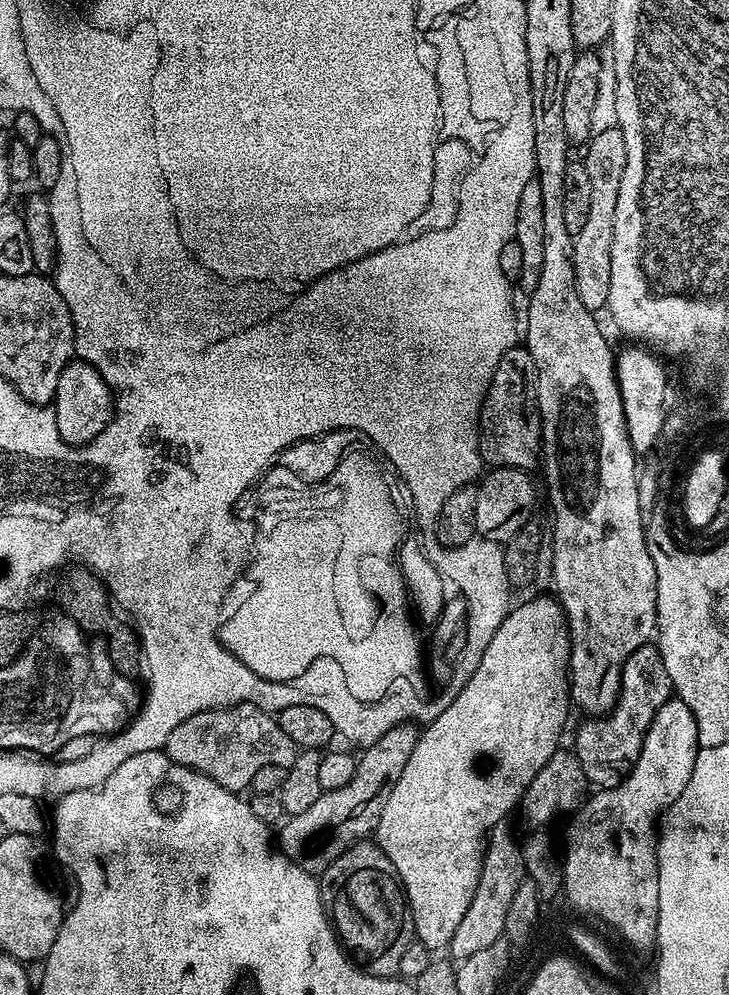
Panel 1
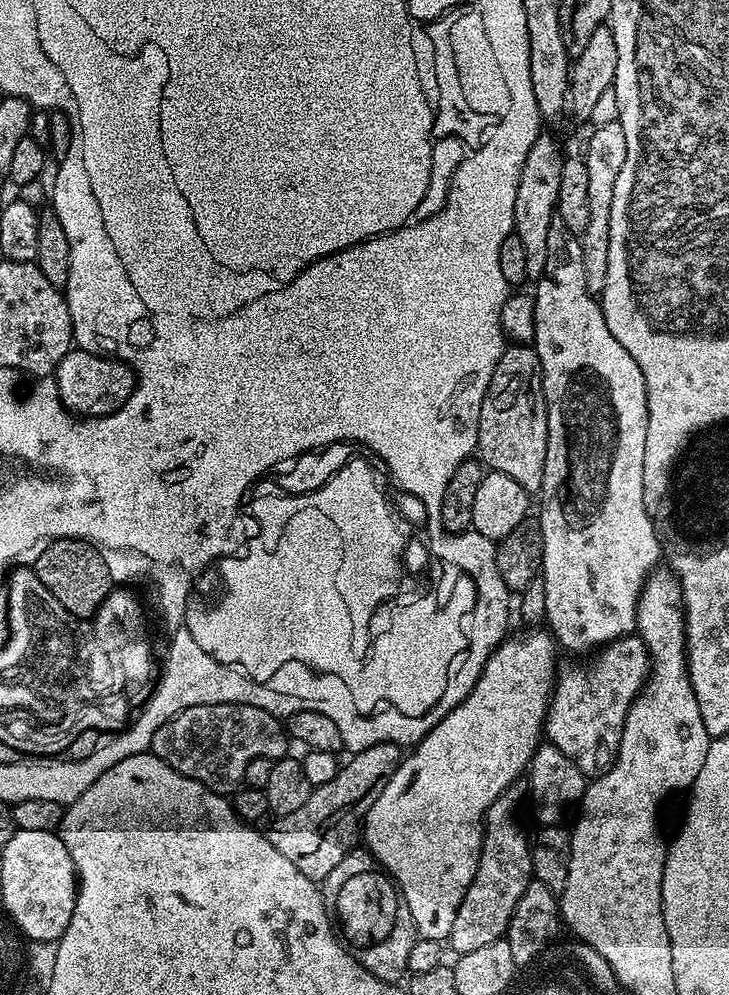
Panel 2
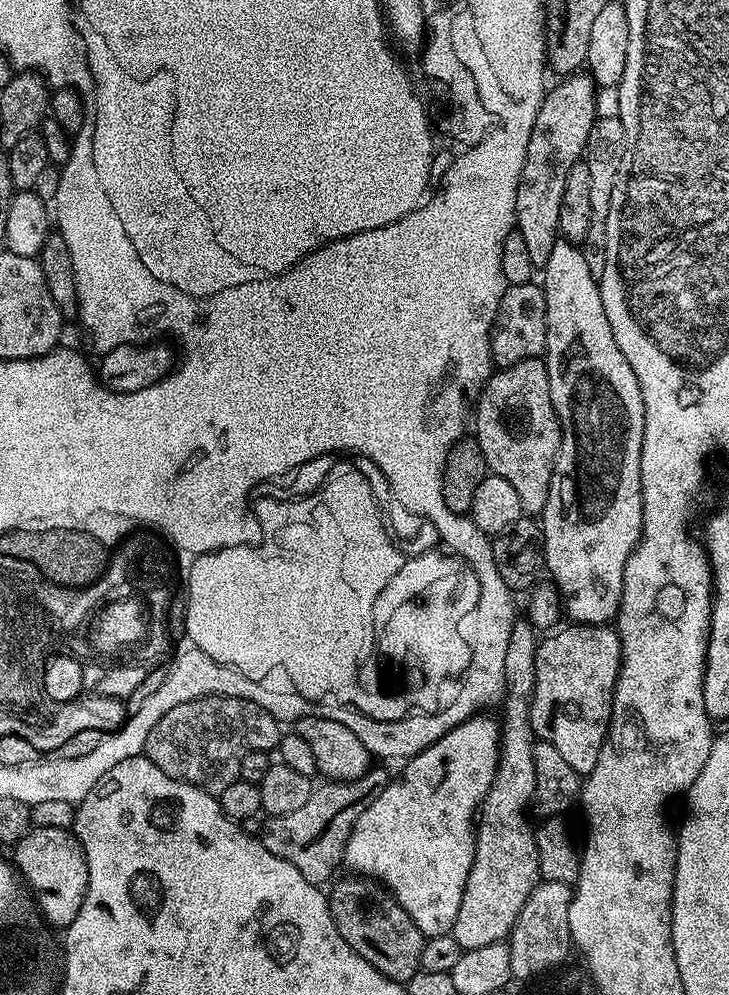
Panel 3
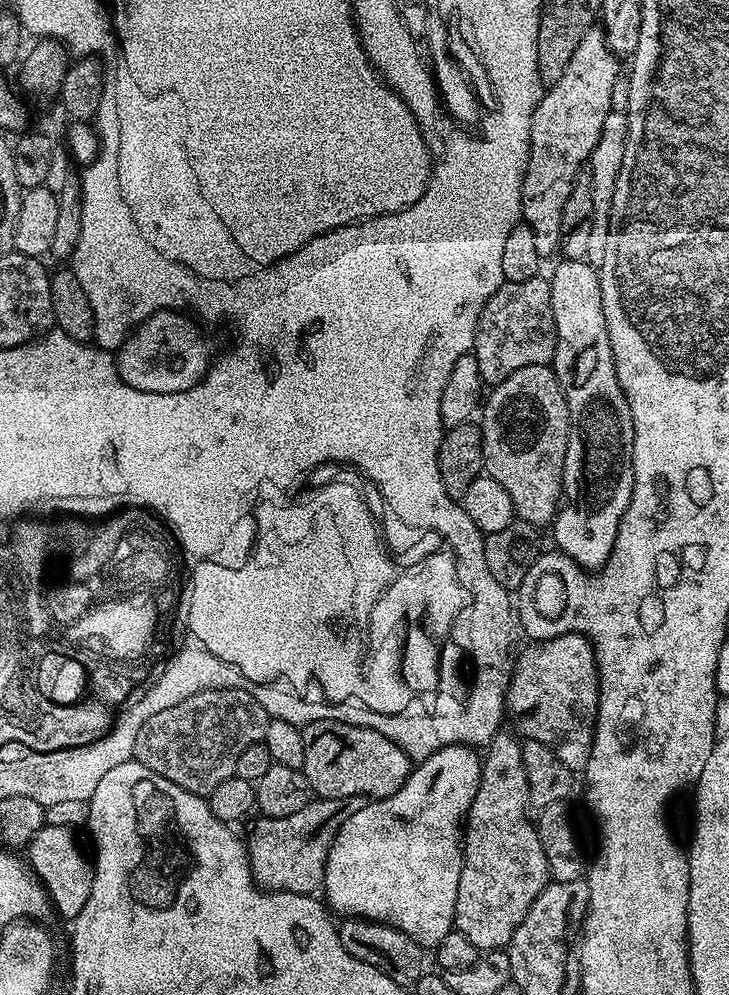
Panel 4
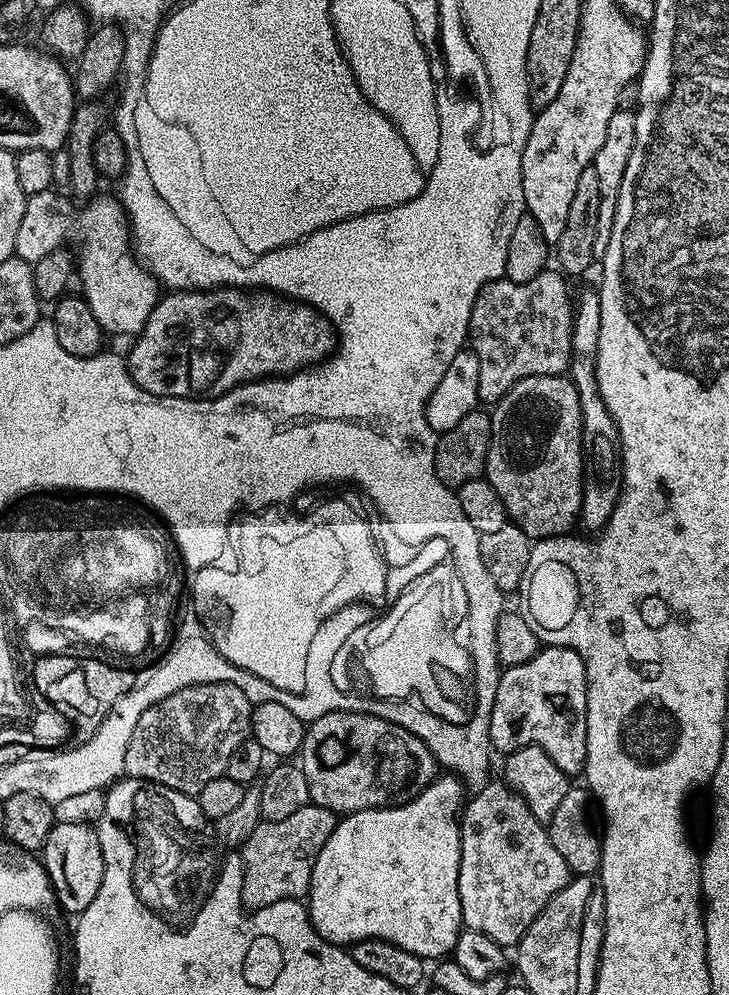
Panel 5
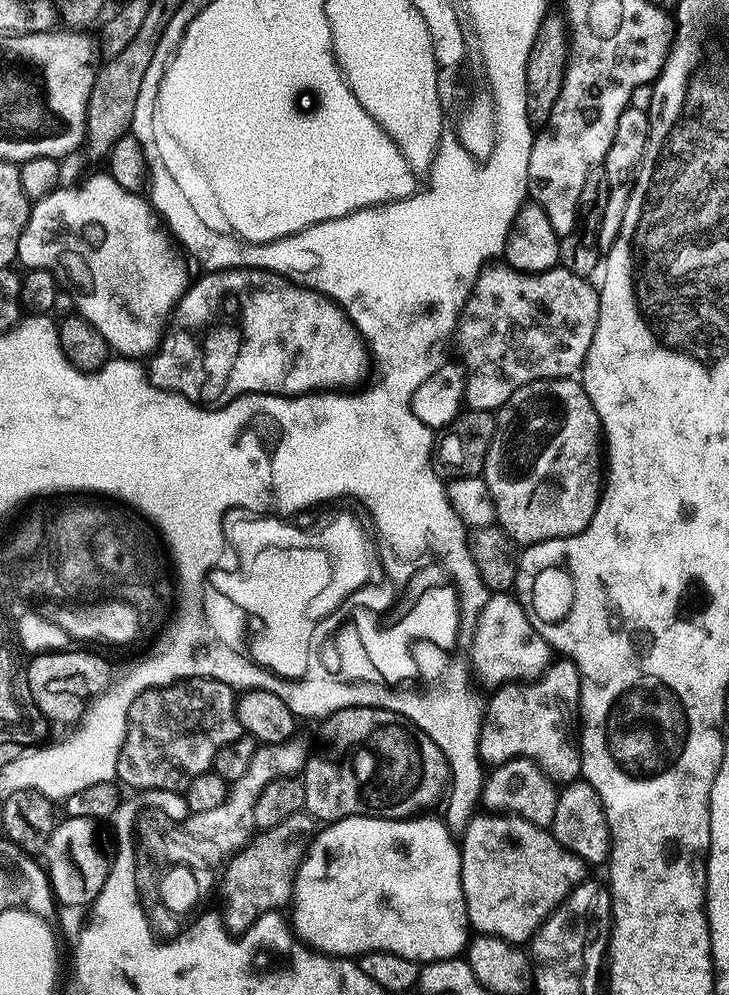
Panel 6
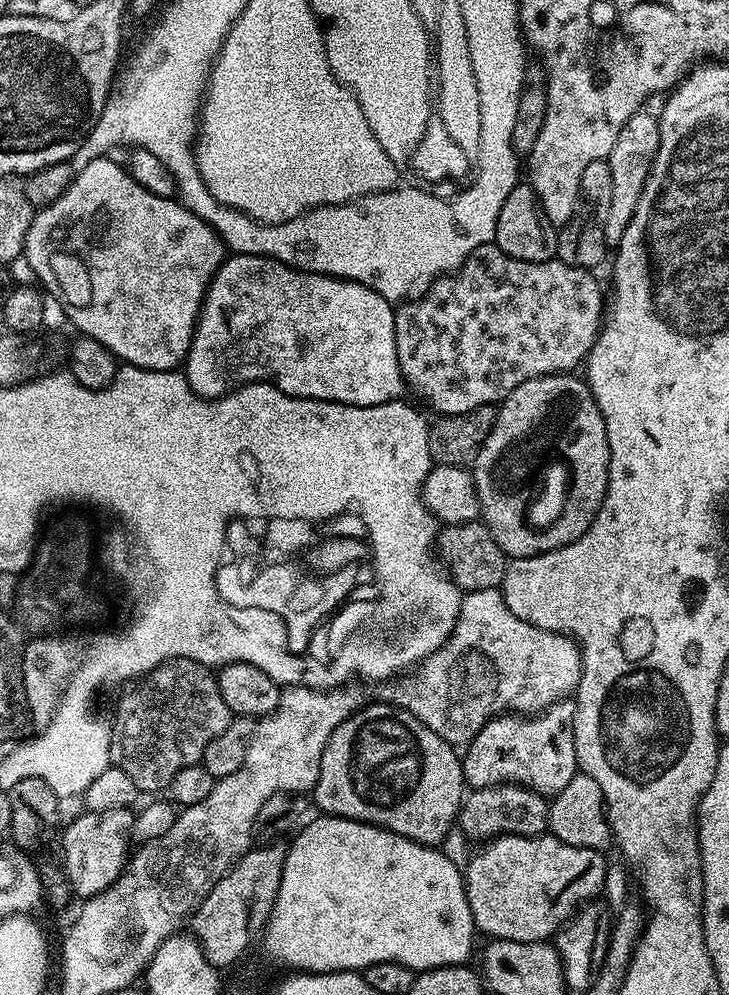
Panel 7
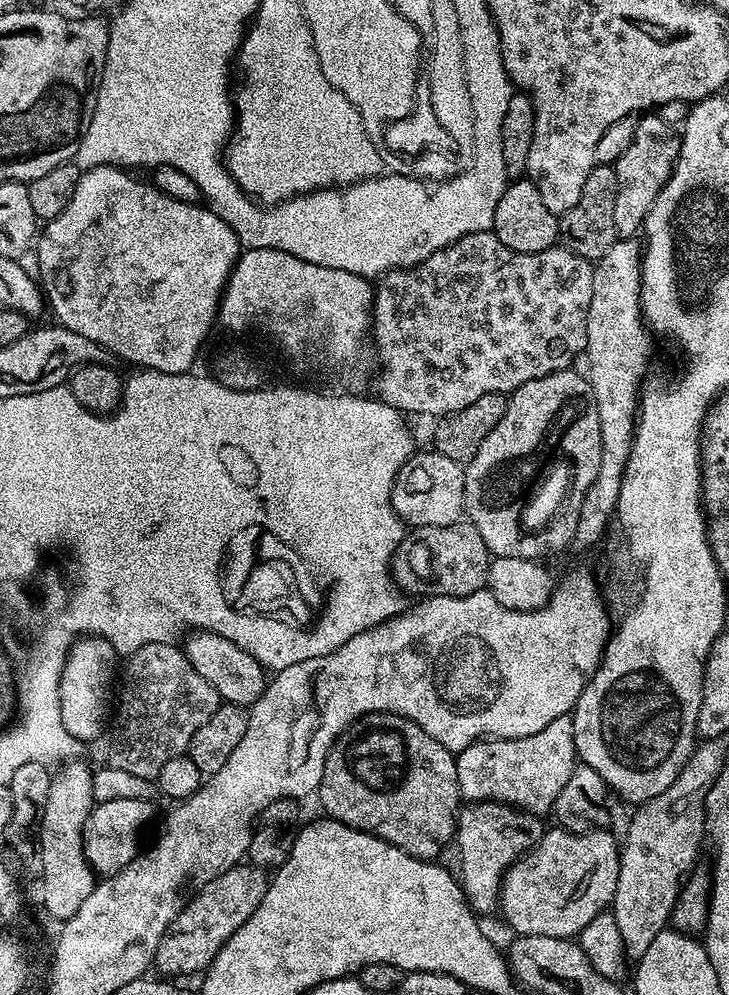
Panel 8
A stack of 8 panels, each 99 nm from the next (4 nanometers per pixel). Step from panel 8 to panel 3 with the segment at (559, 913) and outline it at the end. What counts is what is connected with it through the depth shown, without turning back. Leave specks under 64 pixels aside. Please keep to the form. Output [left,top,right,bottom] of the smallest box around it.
[450,618,541,950]

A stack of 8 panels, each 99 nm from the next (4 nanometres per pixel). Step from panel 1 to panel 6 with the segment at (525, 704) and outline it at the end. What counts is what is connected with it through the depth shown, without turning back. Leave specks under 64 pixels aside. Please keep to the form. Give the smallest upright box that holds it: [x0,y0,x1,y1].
[290,816,470,966]

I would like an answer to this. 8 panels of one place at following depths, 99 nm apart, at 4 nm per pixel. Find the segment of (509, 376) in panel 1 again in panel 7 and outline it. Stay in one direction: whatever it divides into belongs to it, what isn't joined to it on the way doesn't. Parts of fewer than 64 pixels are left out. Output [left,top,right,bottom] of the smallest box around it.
[471,374,610,560]

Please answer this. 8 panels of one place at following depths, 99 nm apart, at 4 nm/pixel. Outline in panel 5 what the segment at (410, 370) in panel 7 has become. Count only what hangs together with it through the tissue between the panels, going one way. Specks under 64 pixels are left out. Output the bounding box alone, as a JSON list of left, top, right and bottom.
[468,270,574,402]

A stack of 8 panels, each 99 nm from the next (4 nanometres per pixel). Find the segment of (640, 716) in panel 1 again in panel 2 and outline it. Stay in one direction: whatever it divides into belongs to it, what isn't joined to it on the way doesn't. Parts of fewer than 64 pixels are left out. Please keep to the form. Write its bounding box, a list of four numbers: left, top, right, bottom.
[544,634,652,778]

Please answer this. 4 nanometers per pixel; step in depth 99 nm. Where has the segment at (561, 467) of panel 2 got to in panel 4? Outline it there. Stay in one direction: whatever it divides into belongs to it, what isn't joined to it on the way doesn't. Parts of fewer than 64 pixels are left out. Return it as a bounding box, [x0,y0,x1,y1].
[550,259,634,570]

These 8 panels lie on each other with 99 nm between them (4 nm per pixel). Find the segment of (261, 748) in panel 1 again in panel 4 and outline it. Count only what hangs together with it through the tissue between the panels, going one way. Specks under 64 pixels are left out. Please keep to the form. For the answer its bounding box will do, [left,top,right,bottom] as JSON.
[134,690,269,798]

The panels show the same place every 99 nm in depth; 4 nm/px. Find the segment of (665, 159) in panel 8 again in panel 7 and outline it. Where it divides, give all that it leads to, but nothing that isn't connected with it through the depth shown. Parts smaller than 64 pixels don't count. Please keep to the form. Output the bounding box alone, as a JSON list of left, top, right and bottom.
[606,110,660,249]

